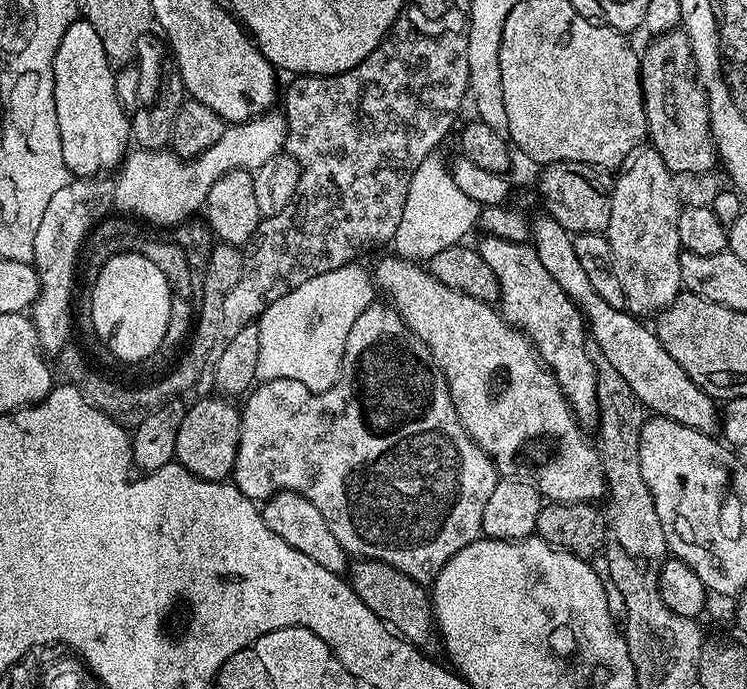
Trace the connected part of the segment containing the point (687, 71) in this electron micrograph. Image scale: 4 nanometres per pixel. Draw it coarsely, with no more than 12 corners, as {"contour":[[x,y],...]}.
{"contour":[[683,30],[640,58],[651,147],[673,174],[717,167]]}

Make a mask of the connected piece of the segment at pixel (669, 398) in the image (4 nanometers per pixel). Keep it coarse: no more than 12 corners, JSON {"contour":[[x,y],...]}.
{"contour":[[531,221],[542,266],[649,413],[699,432],[717,401],[643,319],[590,286],[573,233]]}

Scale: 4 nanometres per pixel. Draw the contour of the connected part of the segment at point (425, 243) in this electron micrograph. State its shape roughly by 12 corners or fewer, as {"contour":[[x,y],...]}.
{"contour":[[449,165],[414,170],[395,255],[426,262],[477,227]]}

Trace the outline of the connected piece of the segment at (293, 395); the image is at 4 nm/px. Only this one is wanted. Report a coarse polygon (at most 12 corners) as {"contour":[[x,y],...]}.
{"contour":[[391,304],[257,383],[236,489],[425,586],[498,479]]}

